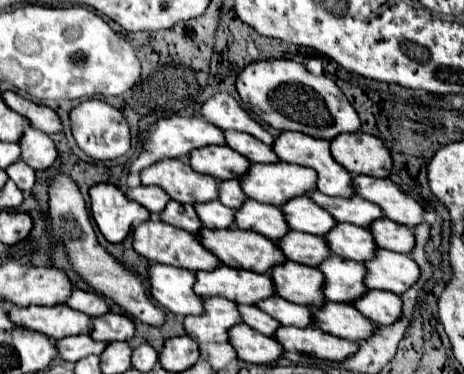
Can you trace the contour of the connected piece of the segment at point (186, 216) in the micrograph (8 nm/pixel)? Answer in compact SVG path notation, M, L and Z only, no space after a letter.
M170 200L166 204L166 208L160 212L160 220L166 224L172 224L172 226L178 226L186 232L192 232L192 234L200 232L200 228L202 228L202 224L196 218L196 212L192 210L192 204L184 206L174 200Z

